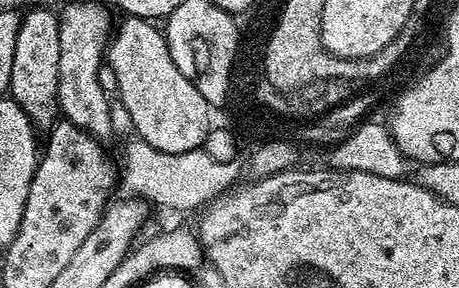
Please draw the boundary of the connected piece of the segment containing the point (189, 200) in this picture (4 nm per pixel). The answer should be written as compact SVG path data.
M133 137L133 140L125 147L125 164L120 164L119 175L123 180L123 187L125 183L126 189L129 190L126 192L130 196L145 200L146 204L153 206L154 203L155 206L166 207L169 211L195 210L196 212L212 203L214 199L226 194L238 182L236 181L237 166L236 162L215 161L215 157L211 157L211 153L207 153L204 149L172 155L163 153L163 149L155 149L147 145L147 141L143 141L140 137Z

